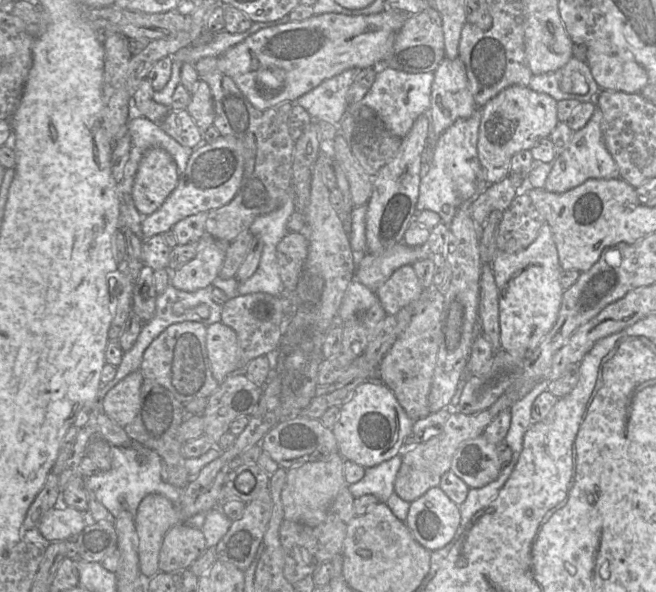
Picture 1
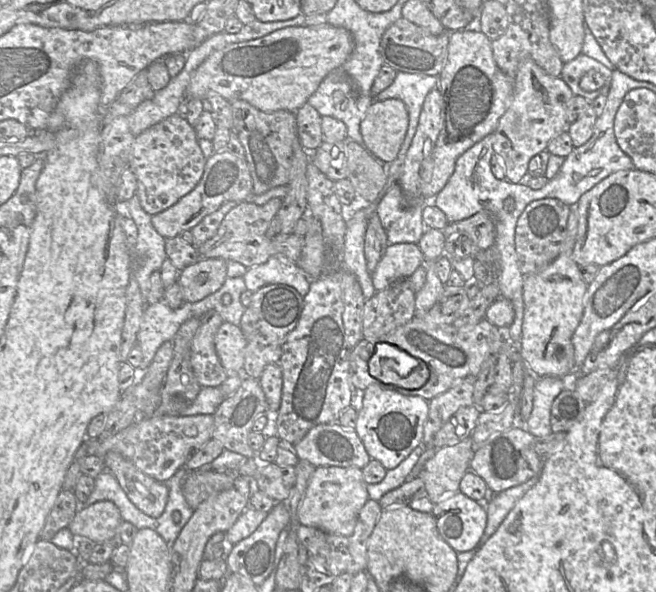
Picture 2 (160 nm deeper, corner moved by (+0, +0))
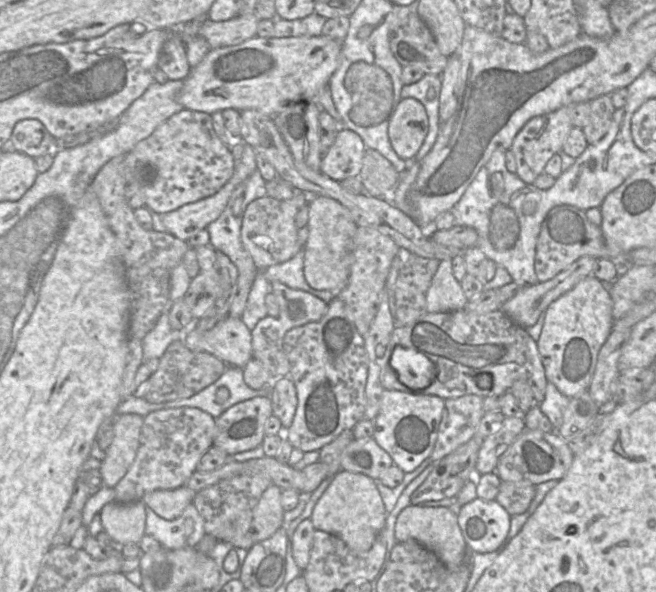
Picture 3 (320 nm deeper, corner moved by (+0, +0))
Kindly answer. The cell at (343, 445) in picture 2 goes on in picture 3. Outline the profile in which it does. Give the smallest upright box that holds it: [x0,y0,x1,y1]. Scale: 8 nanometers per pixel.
[340,438,394,480]

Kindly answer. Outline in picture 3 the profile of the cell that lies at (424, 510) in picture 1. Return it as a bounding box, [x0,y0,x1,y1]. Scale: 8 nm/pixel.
[457,497,511,552]

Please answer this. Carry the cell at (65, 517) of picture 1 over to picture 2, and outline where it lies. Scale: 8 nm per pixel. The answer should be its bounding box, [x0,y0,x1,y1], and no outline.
[67,500,122,543]

